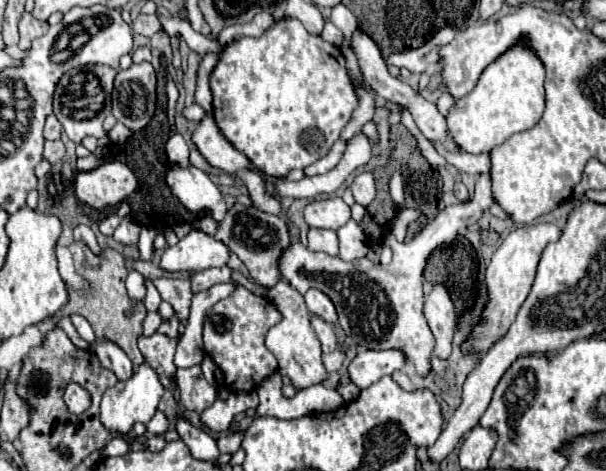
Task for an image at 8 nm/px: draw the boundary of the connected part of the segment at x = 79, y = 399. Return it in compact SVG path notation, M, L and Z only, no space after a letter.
M69 383L69 385L65 387L63 401L65 401L69 413L75 413L75 415L81 415L81 413L91 405L89 393L87 393L83 387L79 387L77 383Z

